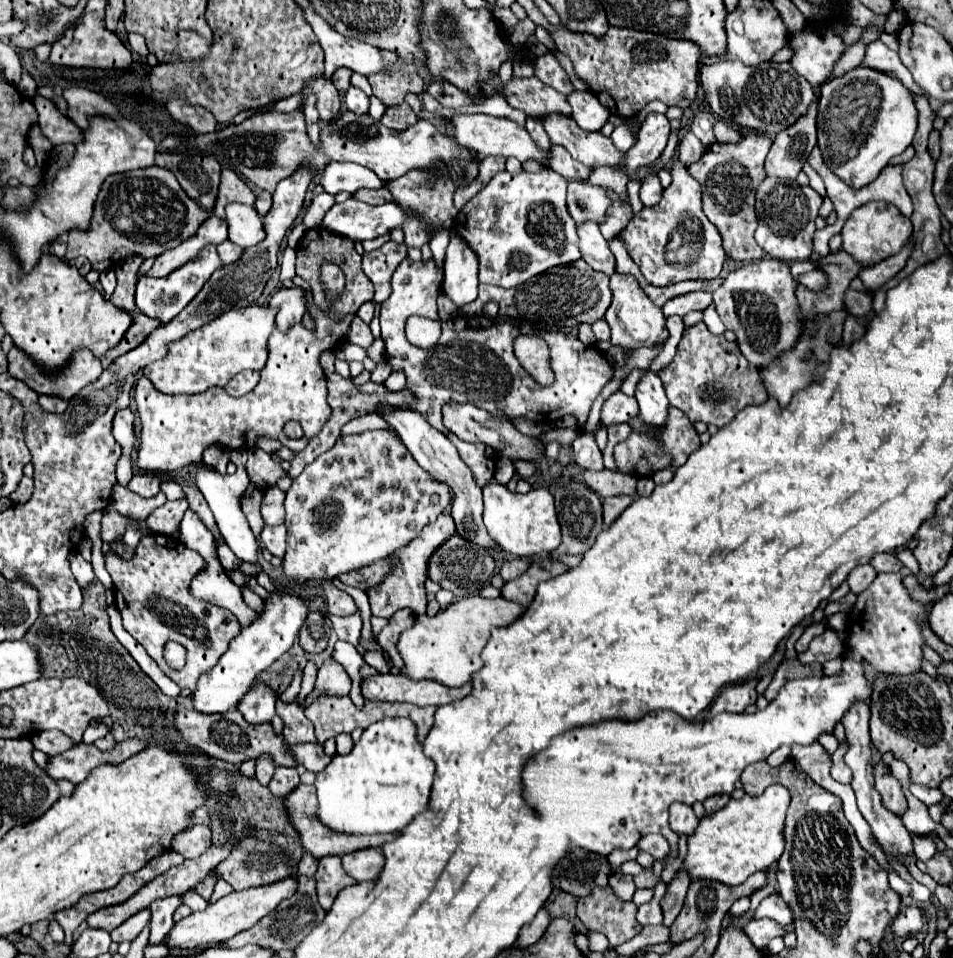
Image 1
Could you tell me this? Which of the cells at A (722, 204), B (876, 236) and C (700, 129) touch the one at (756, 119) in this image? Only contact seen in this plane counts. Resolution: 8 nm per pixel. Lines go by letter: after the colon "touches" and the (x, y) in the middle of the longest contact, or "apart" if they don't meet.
A: touches (761, 132)
B: apart
C: touches (712, 113)

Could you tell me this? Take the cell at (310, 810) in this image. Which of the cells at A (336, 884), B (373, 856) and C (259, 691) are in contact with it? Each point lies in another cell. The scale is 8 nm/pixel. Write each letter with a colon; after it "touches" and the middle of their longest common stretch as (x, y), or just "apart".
A: touches (330, 855)
B: touches (361, 848)
C: apart

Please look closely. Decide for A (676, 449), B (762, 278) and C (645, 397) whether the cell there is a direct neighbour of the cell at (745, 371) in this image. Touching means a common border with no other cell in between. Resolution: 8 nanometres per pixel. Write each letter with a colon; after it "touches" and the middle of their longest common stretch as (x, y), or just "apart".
A: touches (683, 412)
B: touches (745, 357)
C: touches (664, 389)

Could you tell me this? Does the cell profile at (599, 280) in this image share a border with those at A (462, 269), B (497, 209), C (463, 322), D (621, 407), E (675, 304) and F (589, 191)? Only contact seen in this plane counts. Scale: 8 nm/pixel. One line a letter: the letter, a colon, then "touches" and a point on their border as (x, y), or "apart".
A: touches (475, 299)
B: touches (530, 278)
C: touches (512, 322)
D: apart
E: apart
F: apart

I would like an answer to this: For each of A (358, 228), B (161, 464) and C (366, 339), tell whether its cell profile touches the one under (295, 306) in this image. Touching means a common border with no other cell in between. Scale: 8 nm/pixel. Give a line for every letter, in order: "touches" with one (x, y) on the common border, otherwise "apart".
A: apart
B: touches (288, 328)
C: apart

